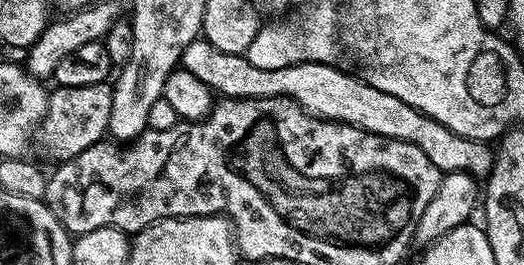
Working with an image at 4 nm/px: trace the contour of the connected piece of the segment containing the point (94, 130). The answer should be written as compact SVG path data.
M112 83L89 84L85 88L55 86L47 100L47 111L37 131L37 142L54 160L76 158L85 148L104 141L113 108Z

